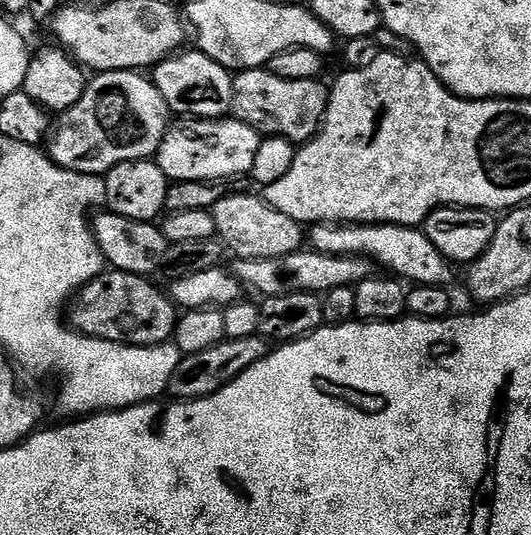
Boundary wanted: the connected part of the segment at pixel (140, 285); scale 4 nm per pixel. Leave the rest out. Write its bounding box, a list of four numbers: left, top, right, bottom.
[69,268,180,346]

